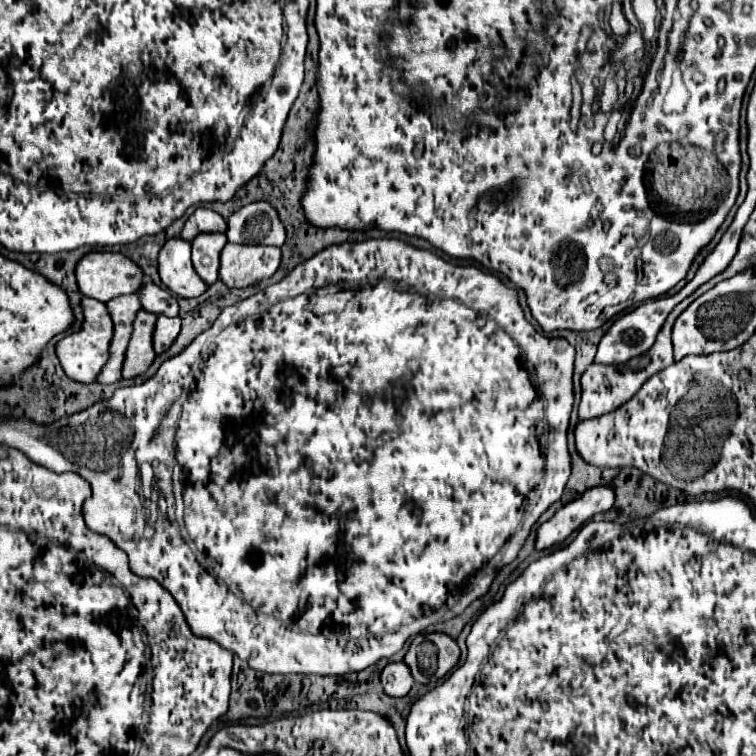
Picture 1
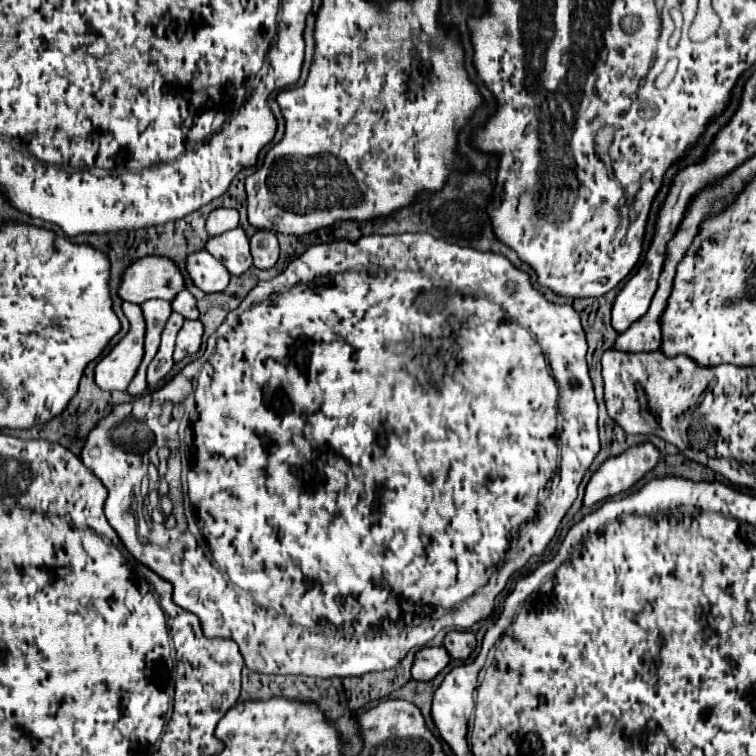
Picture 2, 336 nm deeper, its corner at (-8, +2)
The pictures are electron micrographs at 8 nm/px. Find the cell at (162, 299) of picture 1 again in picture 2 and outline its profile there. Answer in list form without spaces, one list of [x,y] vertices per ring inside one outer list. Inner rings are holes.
[[[182,290],[174,300],[172,300],[172,310],[182,314],[188,320],[198,320],[198,308],[196,308],[196,298],[188,292]]]

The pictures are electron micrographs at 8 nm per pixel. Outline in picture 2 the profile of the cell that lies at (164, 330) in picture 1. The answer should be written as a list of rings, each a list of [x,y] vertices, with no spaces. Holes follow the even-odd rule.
[[[186,320],[178,340],[176,340],[176,350],[174,350],[174,360],[180,362],[200,350],[202,344],[202,322],[200,320]]]

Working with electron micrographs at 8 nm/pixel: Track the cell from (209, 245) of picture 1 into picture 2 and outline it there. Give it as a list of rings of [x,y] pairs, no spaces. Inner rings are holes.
[[[240,226],[234,230],[228,230],[220,236],[212,236],[206,244],[206,250],[216,260],[220,260],[228,268],[228,272],[234,276],[244,274],[252,266],[248,236]]]

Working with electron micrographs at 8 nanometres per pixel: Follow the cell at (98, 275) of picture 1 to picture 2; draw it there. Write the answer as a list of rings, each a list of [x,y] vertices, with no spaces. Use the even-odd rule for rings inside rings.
[[[152,256],[140,258],[124,270],[118,294],[126,302],[144,304],[152,298],[172,300],[184,288],[182,270],[170,258]]]

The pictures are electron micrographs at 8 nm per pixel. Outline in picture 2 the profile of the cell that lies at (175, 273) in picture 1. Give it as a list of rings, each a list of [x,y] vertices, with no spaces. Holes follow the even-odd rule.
[[[206,250],[188,256],[188,272],[204,292],[222,292],[230,282],[230,272]]]

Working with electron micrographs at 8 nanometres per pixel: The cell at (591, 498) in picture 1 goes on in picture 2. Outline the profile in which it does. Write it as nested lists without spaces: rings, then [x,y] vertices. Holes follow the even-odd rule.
[[[642,442],[618,456],[608,458],[588,482],[584,506],[594,506],[600,500],[626,492],[634,482],[650,472],[658,464],[658,460],[660,450],[650,442]]]

